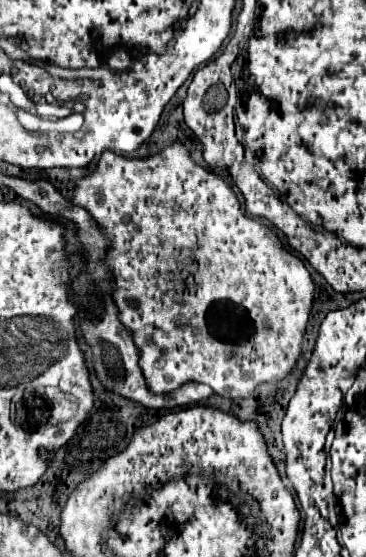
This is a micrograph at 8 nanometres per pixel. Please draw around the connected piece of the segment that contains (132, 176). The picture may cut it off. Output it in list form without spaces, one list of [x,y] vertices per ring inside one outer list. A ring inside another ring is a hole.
[[[173,144],[165,150],[161,150],[157,156],[143,158],[143,160],[129,160],[115,152],[105,152],[99,160],[97,170],[93,174],[77,180],[73,204],[89,210],[89,214],[99,222],[99,226],[111,238],[111,250],[109,250],[105,262],[109,264],[109,268],[115,274],[115,280],[117,280],[117,290],[113,292],[113,298],[115,298],[115,304],[119,306],[121,322],[129,330],[133,330],[135,344],[141,348],[139,366],[143,368],[143,374],[147,378],[151,392],[167,394],[171,390],[177,390],[185,382],[193,380],[193,382],[207,384],[219,396],[233,400],[233,398],[247,398],[261,382],[277,382],[291,372],[291,368],[295,366],[295,362],[301,356],[301,342],[303,342],[307,318],[311,312],[311,300],[313,300],[313,280],[311,280],[307,268],[303,266],[303,262],[299,258],[295,258],[293,254],[289,254],[287,250],[283,250],[281,242],[273,236],[273,232],[269,228],[261,226],[261,222],[255,218],[245,218],[245,212],[241,210],[231,186],[217,174],[211,174],[209,170],[197,166],[191,160],[189,150],[185,146]],[[191,264],[199,266],[197,272],[193,272],[193,274],[189,272]]]

